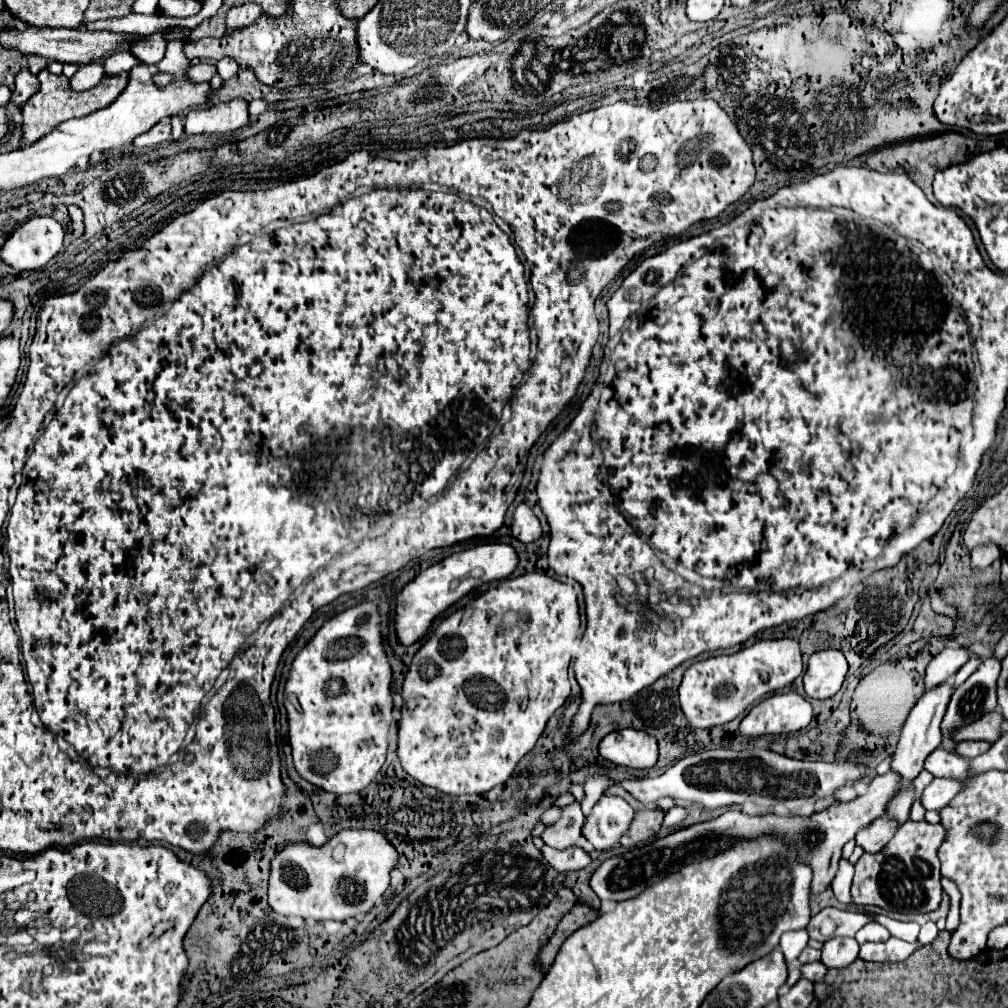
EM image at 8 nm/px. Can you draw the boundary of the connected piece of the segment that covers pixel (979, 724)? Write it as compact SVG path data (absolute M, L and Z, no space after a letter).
M988 712L982 718L956 728L952 732L952 740L954 742L962 742L962 740L986 740L986 742L994 742L1002 734L1002 722L1004 722L1004 718L1000 714Z

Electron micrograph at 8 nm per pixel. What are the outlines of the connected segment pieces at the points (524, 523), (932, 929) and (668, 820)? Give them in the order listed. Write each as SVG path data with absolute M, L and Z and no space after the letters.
M520 504L514 512L514 518L512 518L512 536L520 542L536 542L540 536L542 536L542 526L538 522L538 518L534 516L534 512L526 506L526 504Z
M926 922L926 924L922 926L922 930L920 930L918 942L920 942L922 946L926 946L926 944L930 944L936 936L938 936L938 928L936 928L936 924L934 924L934 922Z
M674 806L674 808L670 808L666 814L664 814L664 826L676 826L676 824L680 824L682 820L686 818L686 810L682 808L682 806Z

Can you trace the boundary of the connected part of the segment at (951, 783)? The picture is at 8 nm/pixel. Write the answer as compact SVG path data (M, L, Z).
M934 778L932 784L922 792L920 804L926 810L940 810L944 804L948 804L948 800L952 800L952 796L956 796L956 792L960 792L960 784L956 784L956 780Z

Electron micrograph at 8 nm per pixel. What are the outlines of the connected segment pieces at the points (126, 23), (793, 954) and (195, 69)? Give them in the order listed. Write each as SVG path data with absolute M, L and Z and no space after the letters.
M128 14L122 18L112 18L112 20L98 20L90 22L88 30L98 32L98 30L108 30L108 32L118 32L118 34L140 34L148 36L154 32L164 32L166 28L174 26L176 18L160 16L160 14Z
M796 930L796 932L784 932L780 938L780 950L786 958L786 962L792 962L798 958L798 954L806 948L808 944L808 932L806 930Z
M200 62L200 64L188 68L186 78L188 78L190 82L198 84L198 82L208 82L210 76L214 76L214 74L216 74L216 68L214 68L212 64L204 64L204 62Z

